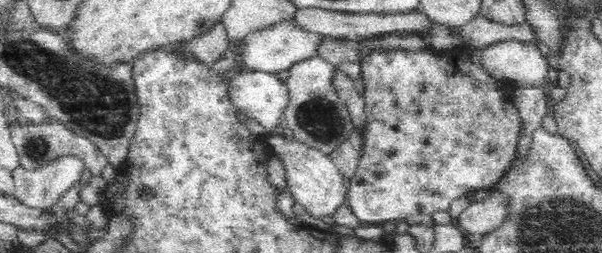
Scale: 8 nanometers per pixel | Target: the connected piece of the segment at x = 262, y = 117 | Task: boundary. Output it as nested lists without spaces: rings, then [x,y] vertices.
[[[244,70],[226,81],[232,104],[248,118],[258,120],[264,127],[265,136],[269,136],[278,125],[284,124],[283,113],[287,109],[289,93],[287,84],[276,77],[276,73]]]

